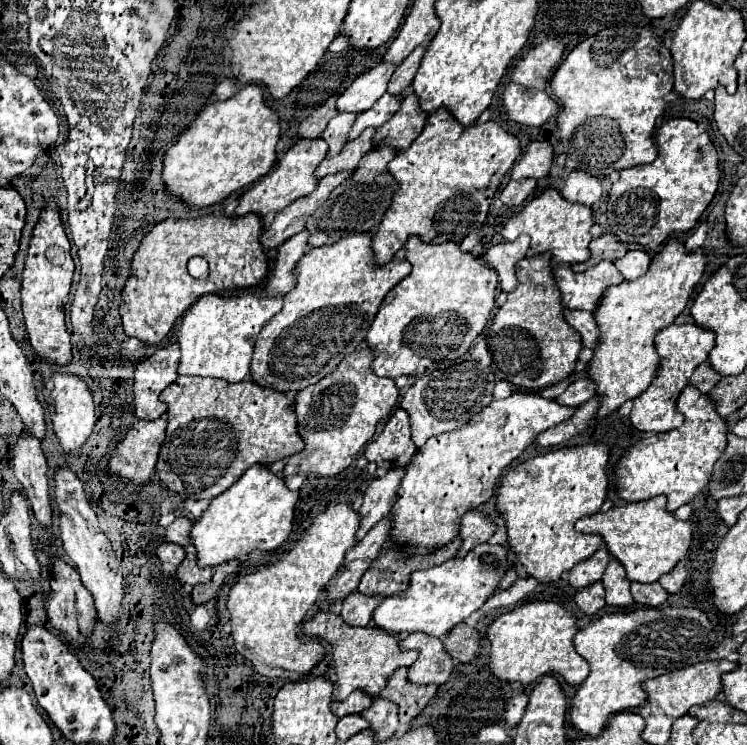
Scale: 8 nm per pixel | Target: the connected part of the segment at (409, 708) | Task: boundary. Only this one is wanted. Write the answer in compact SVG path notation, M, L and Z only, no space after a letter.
M403 667L389 677L387 687L379 695L399 705L399 723L407 725L425 709L435 691L437 685L411 685L407 681L407 667Z

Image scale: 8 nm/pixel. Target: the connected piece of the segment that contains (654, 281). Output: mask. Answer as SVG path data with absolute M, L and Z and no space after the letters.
M671 239L651 261L645 275L635 281L623 281L605 291L605 299L599 301L595 319L601 329L601 345L595 349L595 357L589 365L589 375L597 381L597 395L601 395L599 417L621 407L627 399L641 395L657 377L659 353L655 349L655 333L675 323L685 309L689 295L703 277L707 267L707 255L699 247L687 251L681 239Z

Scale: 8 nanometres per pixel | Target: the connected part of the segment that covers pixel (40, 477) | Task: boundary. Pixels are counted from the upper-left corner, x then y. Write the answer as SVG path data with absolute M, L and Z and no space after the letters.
M21 435L15 445L15 477L21 481L35 519L43 529L53 525L53 507L47 479L47 459L41 451L41 441L31 435Z

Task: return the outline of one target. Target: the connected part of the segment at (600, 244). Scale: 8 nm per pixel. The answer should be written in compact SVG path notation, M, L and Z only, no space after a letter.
M601 235L601 237L597 237L597 239L593 239L591 245L589 245L589 249L591 249L591 259L585 261L585 263L573 265L573 267L571 267L573 271L587 271L589 267L597 265L597 263L603 261L603 259L615 261L615 259L619 259L619 257L623 257L623 255L627 253L625 249L619 249L619 245L617 245L617 241L615 241L613 235Z

